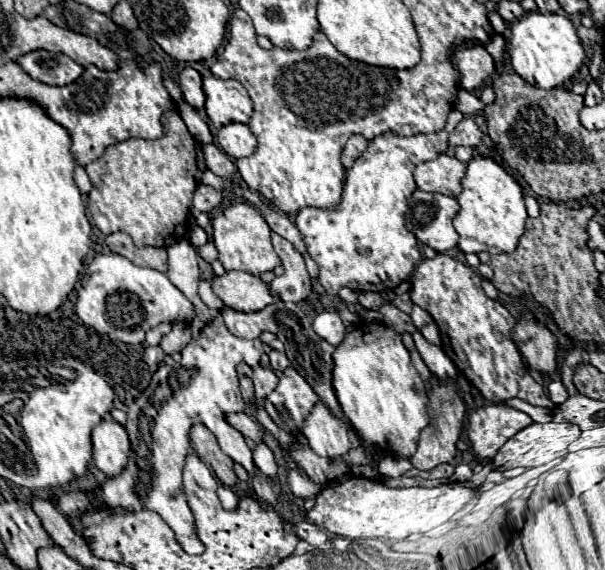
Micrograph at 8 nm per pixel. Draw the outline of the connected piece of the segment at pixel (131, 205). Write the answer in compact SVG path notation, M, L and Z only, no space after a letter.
M177 112L161 116L163 138L131 138L105 148L105 154L87 164L93 190L89 200L111 222L111 230L127 232L135 246L171 246L187 234L191 198L197 188L193 174L205 172L199 142L189 134Z

